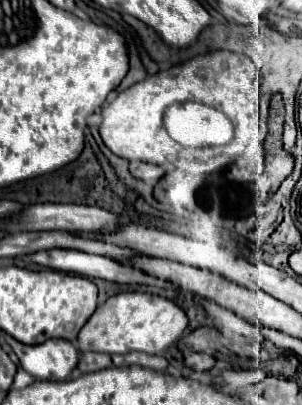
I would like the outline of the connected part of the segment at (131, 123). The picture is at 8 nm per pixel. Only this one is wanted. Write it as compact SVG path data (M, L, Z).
M216 49L206 55L198 55L184 64L174 65L158 75L150 75L140 83L118 93L118 97L104 109L104 119L100 125L100 135L106 147L128 161L146 161L162 167L170 167L178 155L182 155L180 143L176 143L162 125L162 113L170 103L198 101L202 105L214 107L228 117L252 113L252 129L258 117L258 69L252 59L244 53L232 53L226 49Z

